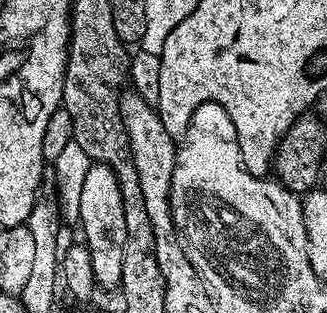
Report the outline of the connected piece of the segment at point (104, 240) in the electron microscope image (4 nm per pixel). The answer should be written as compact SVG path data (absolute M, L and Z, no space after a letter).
M102 162L93 163L88 168L84 188L81 189L80 230L90 234L84 238L84 244L92 256L92 272L99 287L121 287L122 261L126 247L126 227L124 226L124 200L120 196L120 184L113 172Z

